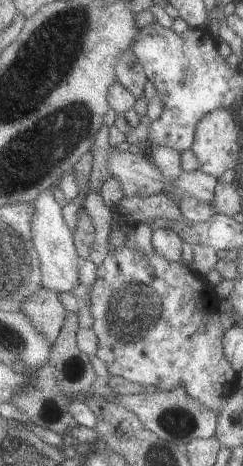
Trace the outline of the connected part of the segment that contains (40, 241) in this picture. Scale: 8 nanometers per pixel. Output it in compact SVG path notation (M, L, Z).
M43 191L33 202L33 216L31 217L31 228L33 231L33 242L35 243L36 259L40 263L40 271L43 275L42 283L48 289L56 293L71 292L81 283L81 264L84 259L80 258L76 245L74 245L74 233L66 225L62 217L62 207L58 205L52 191Z

